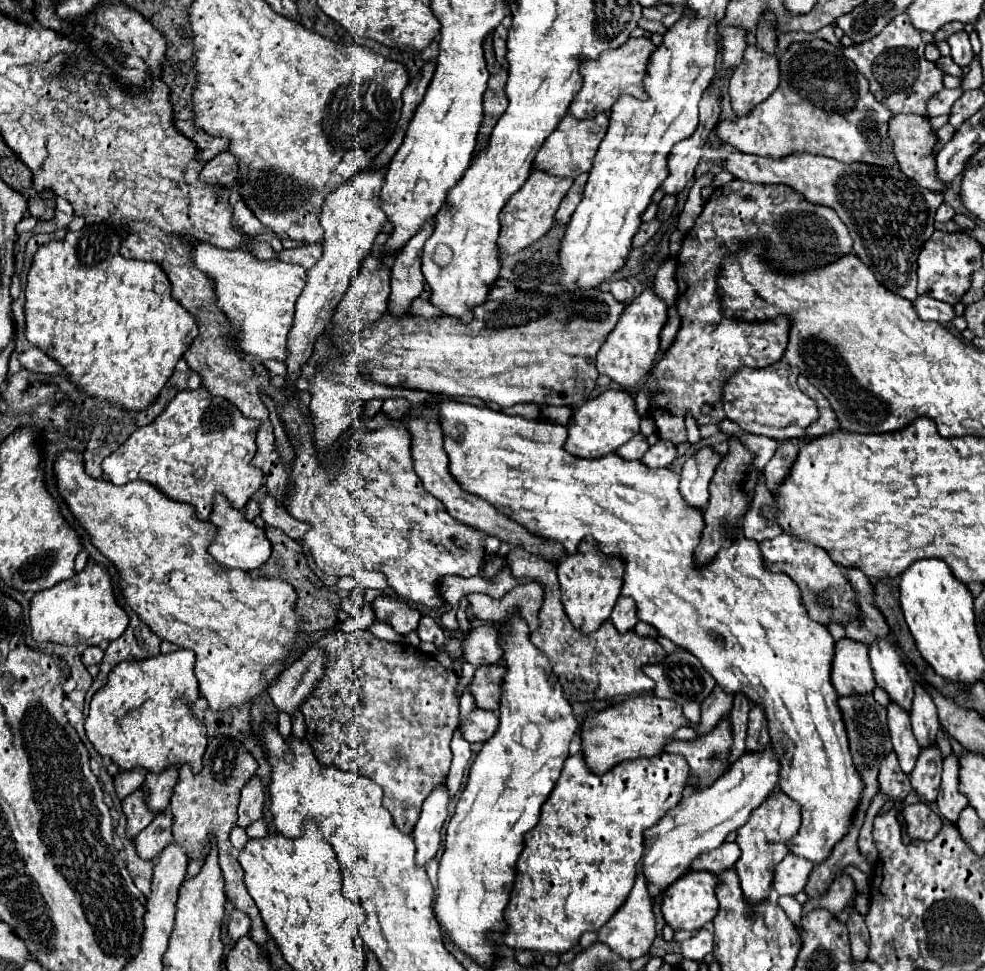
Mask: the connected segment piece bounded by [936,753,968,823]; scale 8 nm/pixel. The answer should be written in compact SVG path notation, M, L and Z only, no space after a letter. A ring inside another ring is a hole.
M952 753L944 759L944 773L942 773L942 785L938 793L938 813L942 819L950 823L958 823L958 817L962 809L968 805L964 801L964 795L958 791L958 757Z

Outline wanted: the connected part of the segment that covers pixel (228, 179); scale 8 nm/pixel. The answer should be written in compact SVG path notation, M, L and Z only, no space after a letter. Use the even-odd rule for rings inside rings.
M222 151L208 163L198 173L198 179L210 185L222 185L222 187L234 187L236 185L236 157L232 153Z

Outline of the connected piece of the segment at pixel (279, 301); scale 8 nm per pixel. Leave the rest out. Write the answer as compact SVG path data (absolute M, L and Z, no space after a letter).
M202 241L192 243L194 267L214 281L216 305L232 323L232 339L238 351L252 355L258 361L278 359L288 355L286 337L294 319L294 305L306 283L306 269L278 259L256 259L250 251L220 249Z

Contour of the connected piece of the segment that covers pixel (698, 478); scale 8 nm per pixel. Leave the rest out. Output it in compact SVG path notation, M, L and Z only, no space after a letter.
M704 447L688 457L680 475L680 495L684 497L688 507L694 507L698 511L704 511L708 507L708 485L718 463L720 455L716 455L712 447Z

